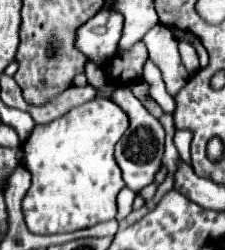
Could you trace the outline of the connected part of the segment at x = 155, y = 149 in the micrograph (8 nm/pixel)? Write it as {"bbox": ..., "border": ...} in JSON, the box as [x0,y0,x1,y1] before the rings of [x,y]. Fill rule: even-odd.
{"bbox":[113,89,165,193],"border":[[[117,89],[113,93],[113,101],[127,113],[129,117],[129,129],[121,137],[115,146],[115,160],[119,165],[125,185],[138,193],[142,188],[153,183],[155,173],[161,167],[161,157],[163,157],[163,139],[165,131],[161,123],[141,105],[141,101],[131,93],[131,89]]]}

